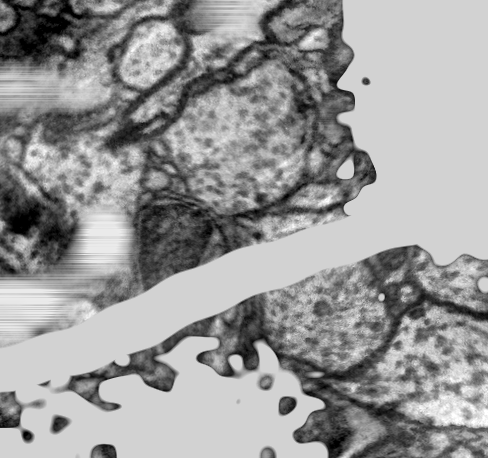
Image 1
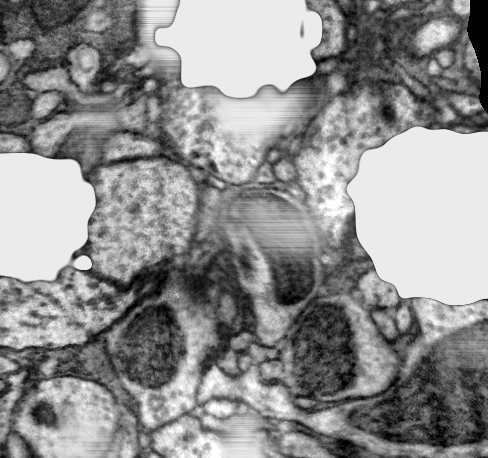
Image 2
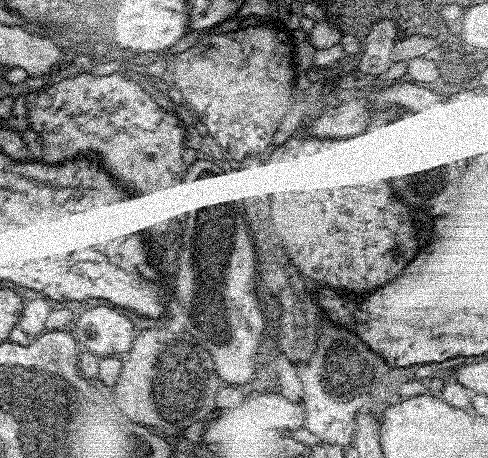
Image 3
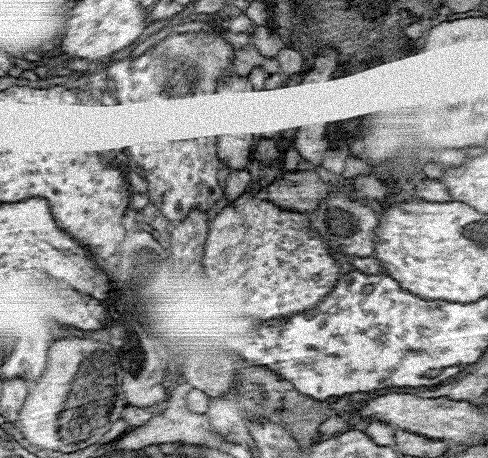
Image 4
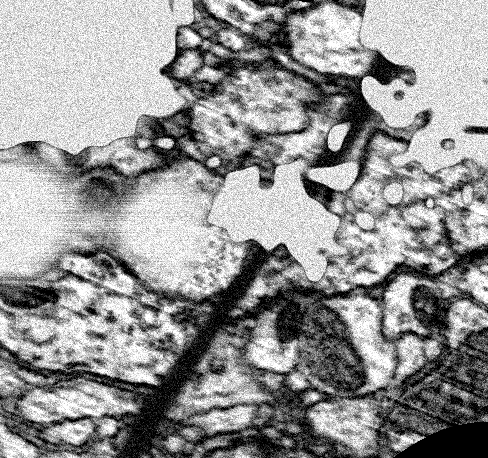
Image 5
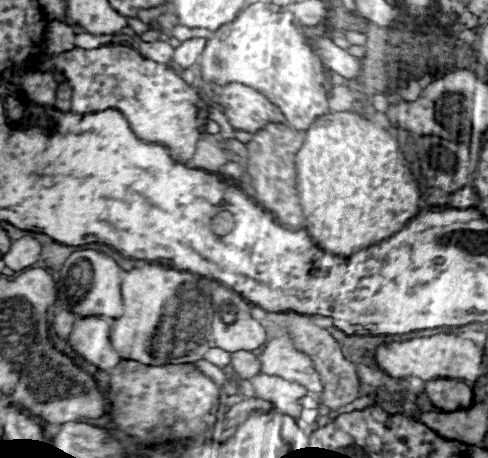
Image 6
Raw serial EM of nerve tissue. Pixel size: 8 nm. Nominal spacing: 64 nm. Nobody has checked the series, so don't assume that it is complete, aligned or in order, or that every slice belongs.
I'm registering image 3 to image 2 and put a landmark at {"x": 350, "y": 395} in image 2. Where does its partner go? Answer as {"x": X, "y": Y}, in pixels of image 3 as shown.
{"x": 149, "y": 422}

